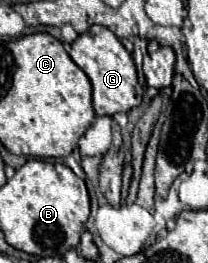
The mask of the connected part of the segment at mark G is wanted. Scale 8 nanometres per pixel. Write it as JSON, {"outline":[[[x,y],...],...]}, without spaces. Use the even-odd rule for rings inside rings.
{"outline":[[[92,26],[72,42],[70,58],[86,72],[92,82],[92,102],[98,116],[112,116],[116,112],[128,112],[142,102],[142,86],[138,84],[136,66],[130,52],[122,42],[104,26]]]}

